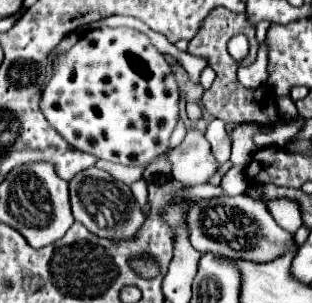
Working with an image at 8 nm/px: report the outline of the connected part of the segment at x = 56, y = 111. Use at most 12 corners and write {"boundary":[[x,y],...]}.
{"boundary":[[96,27],[60,53],[40,109],[62,139],[144,167],[180,85],[150,39]]}

